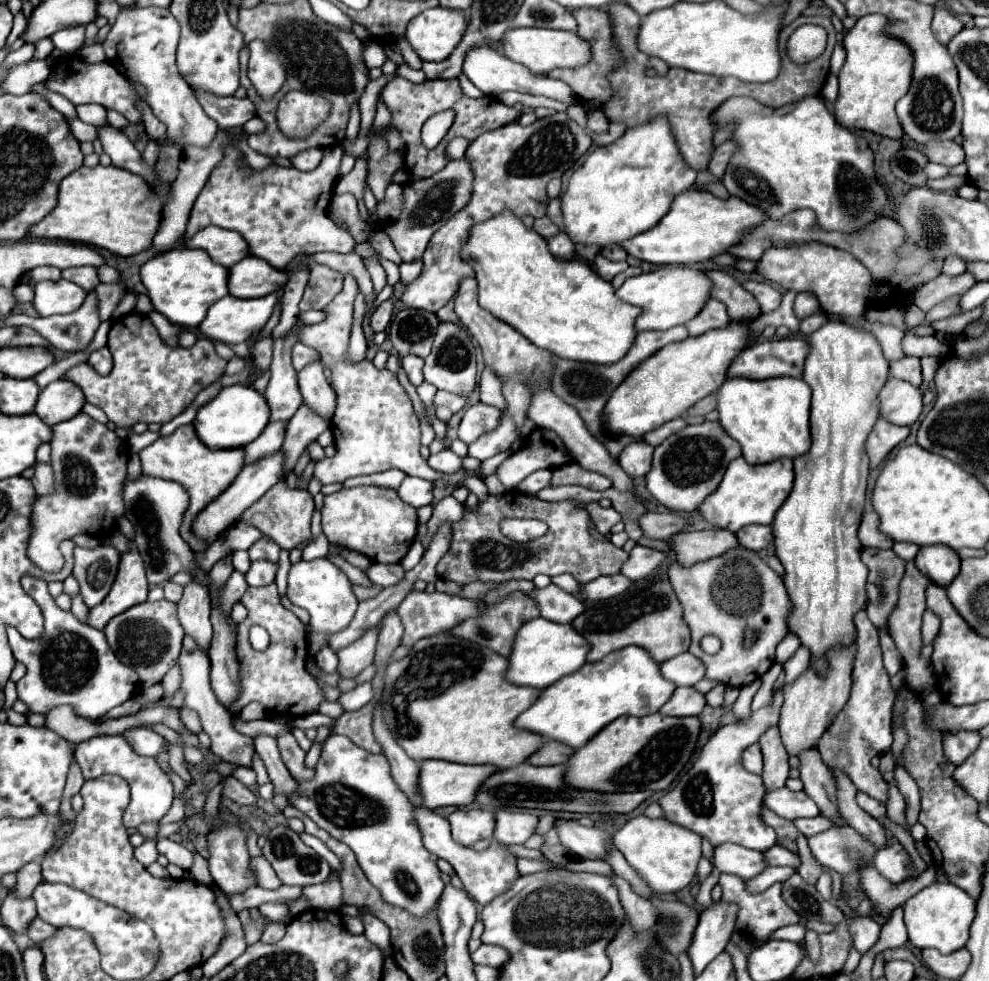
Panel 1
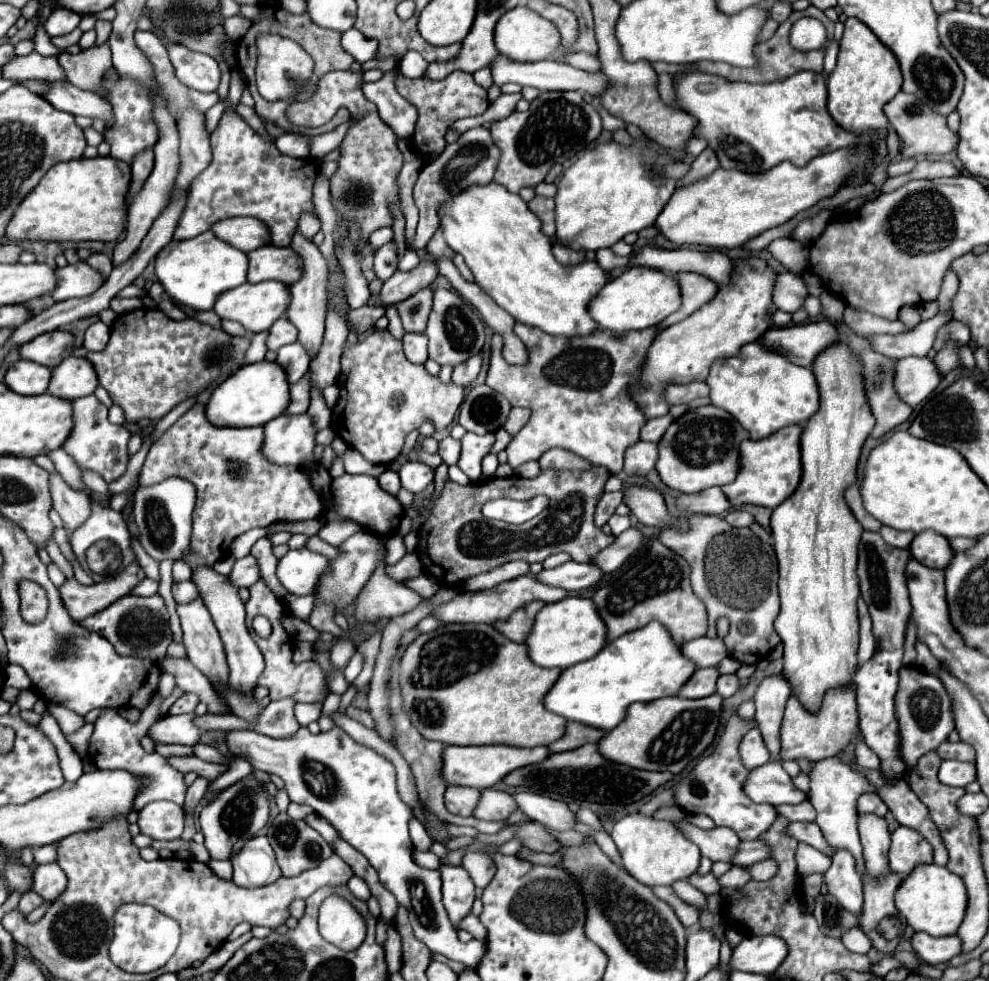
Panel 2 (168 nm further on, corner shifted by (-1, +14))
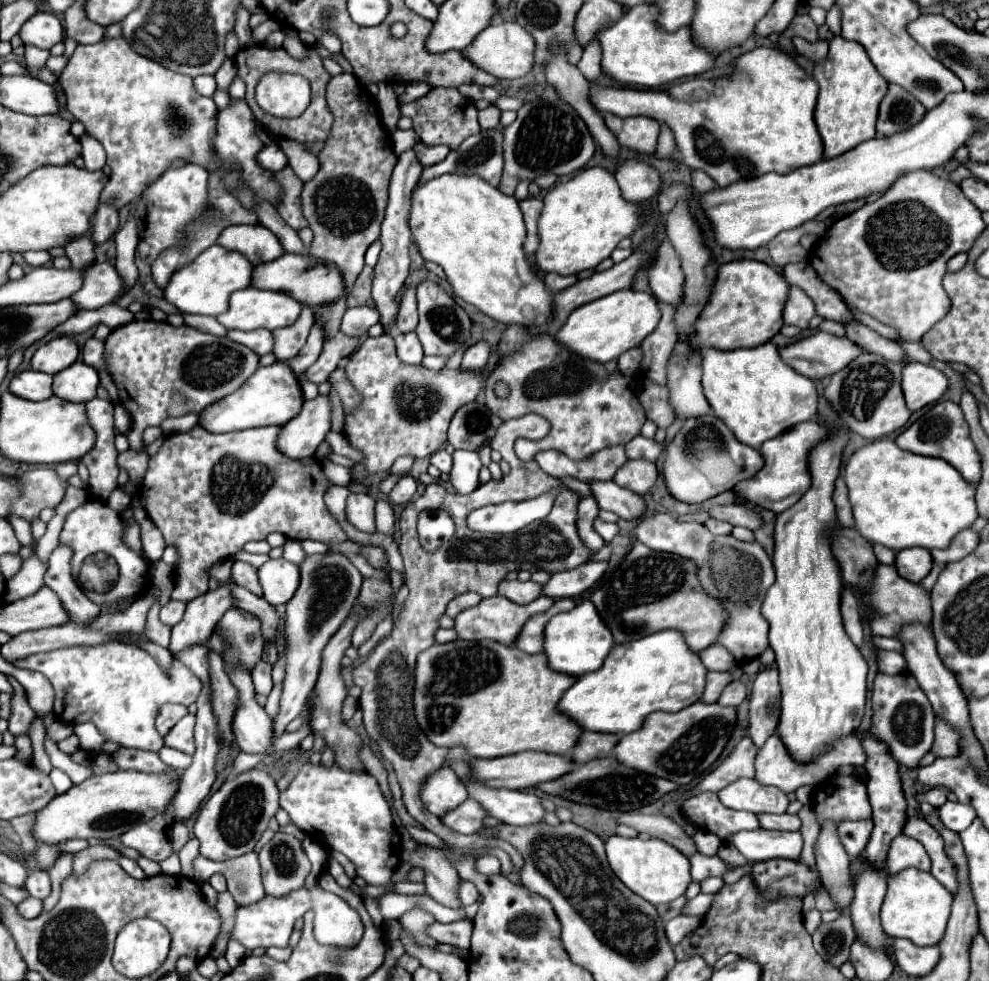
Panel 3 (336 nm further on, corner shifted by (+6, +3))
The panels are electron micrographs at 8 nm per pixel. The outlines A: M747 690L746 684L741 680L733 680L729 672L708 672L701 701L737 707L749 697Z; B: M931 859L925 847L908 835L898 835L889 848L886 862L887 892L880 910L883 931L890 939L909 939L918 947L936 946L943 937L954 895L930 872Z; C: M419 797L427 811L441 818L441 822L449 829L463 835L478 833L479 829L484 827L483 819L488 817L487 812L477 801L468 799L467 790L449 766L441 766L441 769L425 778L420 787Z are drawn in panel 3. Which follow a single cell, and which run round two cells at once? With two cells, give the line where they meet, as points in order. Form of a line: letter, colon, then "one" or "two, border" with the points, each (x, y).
A: two, border (734, 680), (723, 688), (716, 702)
B: two, border (929, 872), (909, 866), (886, 876)
C: two, border (467, 798), (453, 808), (439, 817)

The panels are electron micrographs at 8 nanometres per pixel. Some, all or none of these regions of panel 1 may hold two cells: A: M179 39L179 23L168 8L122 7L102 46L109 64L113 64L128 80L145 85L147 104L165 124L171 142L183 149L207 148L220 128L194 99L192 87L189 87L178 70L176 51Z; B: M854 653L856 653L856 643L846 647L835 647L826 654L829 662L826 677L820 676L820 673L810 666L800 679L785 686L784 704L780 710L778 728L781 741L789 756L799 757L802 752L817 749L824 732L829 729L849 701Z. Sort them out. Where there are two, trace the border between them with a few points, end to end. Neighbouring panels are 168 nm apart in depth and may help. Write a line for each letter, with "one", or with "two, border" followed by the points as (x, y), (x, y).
A: one
B: one

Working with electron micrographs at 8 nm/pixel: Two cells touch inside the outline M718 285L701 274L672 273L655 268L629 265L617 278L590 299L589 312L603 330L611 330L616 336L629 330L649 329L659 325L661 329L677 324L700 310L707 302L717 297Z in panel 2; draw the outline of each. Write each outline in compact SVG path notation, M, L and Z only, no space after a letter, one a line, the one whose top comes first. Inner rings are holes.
M629 265L617 278L610 282L590 299L589 312L603 330L611 330L616 336L629 333L629 330L649 329L661 325L670 314L682 307L682 292L677 273L655 268Z
M682 272L677 273L677 279L682 292L682 307L663 320L660 325L661 329L685 320L696 310L700 310L702 306L705 306L707 302L711 302L713 298L717 297L719 286L706 276Z

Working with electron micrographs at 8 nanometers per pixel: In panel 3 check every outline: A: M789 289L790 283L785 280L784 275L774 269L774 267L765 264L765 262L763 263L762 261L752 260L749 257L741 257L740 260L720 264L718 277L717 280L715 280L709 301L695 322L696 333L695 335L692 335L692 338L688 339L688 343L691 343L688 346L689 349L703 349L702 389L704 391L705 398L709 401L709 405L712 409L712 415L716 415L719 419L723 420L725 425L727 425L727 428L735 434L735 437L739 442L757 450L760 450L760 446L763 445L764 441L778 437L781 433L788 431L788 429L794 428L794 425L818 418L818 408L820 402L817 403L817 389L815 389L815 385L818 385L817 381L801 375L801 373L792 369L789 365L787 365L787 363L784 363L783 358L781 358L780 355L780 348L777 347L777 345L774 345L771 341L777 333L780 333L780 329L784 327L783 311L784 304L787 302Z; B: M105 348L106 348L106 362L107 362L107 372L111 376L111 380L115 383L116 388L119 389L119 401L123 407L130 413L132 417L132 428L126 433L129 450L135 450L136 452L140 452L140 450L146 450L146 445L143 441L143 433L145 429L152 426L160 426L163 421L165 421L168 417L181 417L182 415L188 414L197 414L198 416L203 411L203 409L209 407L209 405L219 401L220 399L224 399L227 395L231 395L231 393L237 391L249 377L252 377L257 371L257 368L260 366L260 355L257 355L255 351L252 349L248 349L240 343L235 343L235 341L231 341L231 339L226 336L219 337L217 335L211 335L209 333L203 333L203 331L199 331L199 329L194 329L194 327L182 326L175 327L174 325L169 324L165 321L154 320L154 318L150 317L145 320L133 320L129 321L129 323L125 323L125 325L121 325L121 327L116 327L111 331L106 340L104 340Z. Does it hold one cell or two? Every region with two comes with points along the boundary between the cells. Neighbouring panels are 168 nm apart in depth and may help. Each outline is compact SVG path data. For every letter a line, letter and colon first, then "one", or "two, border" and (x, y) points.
A: two, border (770, 341), (767, 340), (757, 346), (731, 350), (714, 347), (705, 347), (703, 349)
B: one

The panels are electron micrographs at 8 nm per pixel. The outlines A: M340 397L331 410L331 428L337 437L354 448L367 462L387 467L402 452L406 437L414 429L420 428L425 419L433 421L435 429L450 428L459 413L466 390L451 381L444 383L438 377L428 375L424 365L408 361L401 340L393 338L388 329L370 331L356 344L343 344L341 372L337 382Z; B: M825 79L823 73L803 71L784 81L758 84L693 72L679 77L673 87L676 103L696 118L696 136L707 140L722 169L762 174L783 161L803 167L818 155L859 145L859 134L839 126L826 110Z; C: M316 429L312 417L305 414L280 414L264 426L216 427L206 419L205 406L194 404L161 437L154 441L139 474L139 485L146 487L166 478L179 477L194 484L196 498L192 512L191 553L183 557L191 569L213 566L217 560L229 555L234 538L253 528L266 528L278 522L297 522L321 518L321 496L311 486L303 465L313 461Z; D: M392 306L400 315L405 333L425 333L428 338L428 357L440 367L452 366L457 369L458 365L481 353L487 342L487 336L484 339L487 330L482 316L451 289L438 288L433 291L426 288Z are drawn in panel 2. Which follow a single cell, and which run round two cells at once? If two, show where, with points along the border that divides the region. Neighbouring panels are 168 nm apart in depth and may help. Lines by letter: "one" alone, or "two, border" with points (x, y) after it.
A: one
B: one
C: two, border (263, 426), (263, 440), (260, 447), (261, 455), (277, 465), (302, 465)
D: two, border (433, 291), (432, 304), (425, 332)

